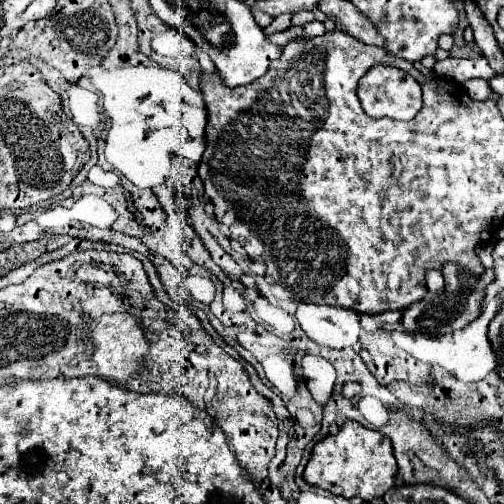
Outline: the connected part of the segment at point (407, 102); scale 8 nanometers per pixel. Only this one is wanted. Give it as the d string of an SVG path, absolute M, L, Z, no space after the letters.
M373 66L369 72L359 80L357 92L363 110L373 118L395 118L395 120L411 120L421 110L421 86L419 82L409 76L407 72L395 66Z

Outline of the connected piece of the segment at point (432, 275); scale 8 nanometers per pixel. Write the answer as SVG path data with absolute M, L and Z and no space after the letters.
M429 270L427 272L427 288L429 288L429 292L433 292L433 294L439 294L441 290L443 290L443 274L439 272L439 270Z

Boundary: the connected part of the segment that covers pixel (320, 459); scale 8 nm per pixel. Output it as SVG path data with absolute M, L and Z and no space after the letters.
M349 420L339 428L337 434L325 436L313 446L303 478L307 484L329 490L331 494L339 494L345 498L359 496L365 502L371 502L373 498L381 498L393 486L397 462L391 448L391 440L385 438L385 434Z

